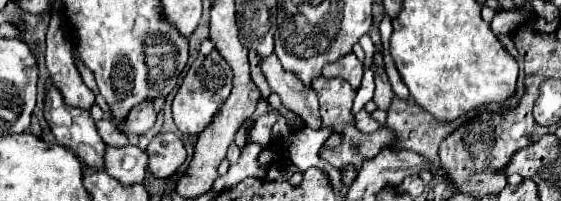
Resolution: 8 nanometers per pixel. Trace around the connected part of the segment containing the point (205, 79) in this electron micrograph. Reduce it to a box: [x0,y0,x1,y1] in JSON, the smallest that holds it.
[172,50,232,136]

